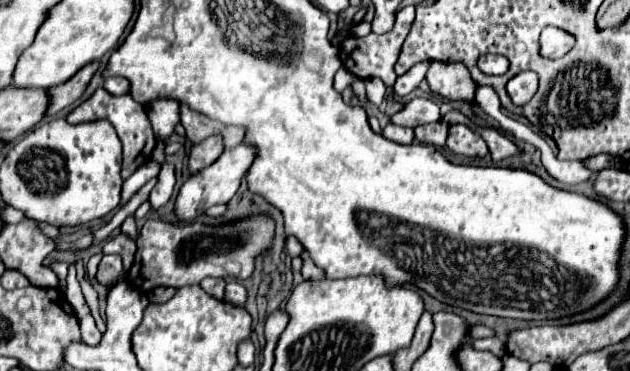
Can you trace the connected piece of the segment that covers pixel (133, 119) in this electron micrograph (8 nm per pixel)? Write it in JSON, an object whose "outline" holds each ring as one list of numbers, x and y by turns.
{"outline":[[99,87,87,101,83,101,79,107,75,107,67,115,69,123,83,123,83,121,93,121,93,119,107,119,115,127,115,131,123,143,123,169,121,169,123,179,127,179,137,167,141,167,143,163,147,163,151,159,151,151,153,151,157,139,155,139,155,133,153,133,145,107,139,105,131,95,113,97,105,89]]}

